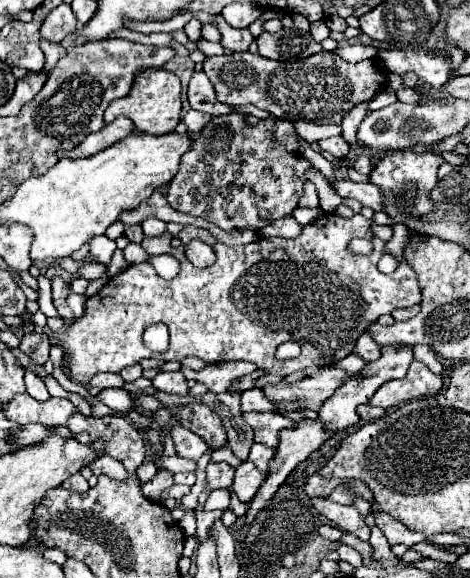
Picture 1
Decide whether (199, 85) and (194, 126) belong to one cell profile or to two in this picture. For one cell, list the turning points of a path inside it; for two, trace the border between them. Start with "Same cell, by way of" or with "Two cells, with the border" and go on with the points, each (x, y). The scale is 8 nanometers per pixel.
Two cells, with the border (191, 108), (198, 111), (203, 111), (204, 113), (209, 113), (213, 116)

